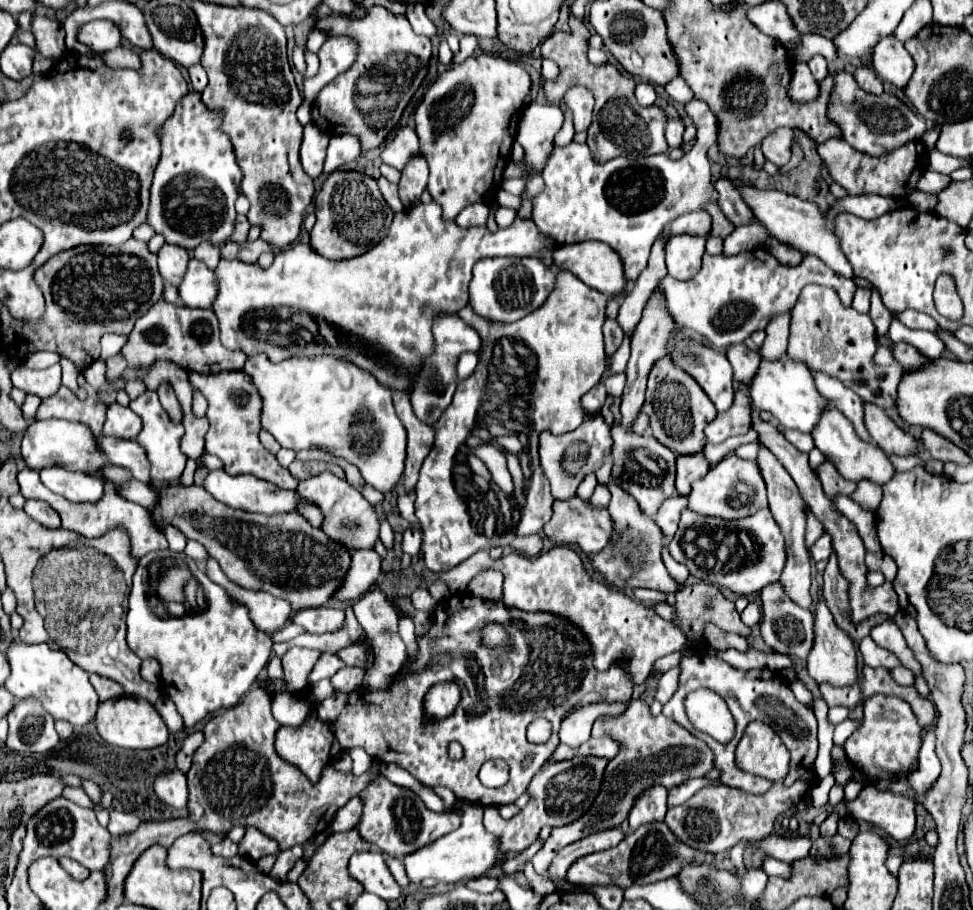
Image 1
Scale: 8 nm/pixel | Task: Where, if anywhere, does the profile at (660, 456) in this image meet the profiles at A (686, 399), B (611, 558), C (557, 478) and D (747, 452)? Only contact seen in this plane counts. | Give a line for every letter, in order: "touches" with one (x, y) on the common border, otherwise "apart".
A: touches (662, 444)
B: touches (632, 497)
C: touches (612, 439)
D: apart

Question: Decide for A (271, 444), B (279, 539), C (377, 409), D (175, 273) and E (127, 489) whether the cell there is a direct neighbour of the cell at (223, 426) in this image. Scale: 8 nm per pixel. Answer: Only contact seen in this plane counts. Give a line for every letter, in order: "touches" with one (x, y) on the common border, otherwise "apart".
A: touches (262, 444)
B: apart
C: touches (257, 394)
D: apart
E: apart

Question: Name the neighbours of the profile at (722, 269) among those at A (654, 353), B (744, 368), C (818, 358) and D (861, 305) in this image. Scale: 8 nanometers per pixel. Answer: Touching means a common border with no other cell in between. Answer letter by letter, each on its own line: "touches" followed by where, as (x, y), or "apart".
A: touches (665, 309)
B: touches (735, 343)
C: touches (823, 286)
D: touches (852, 296)

